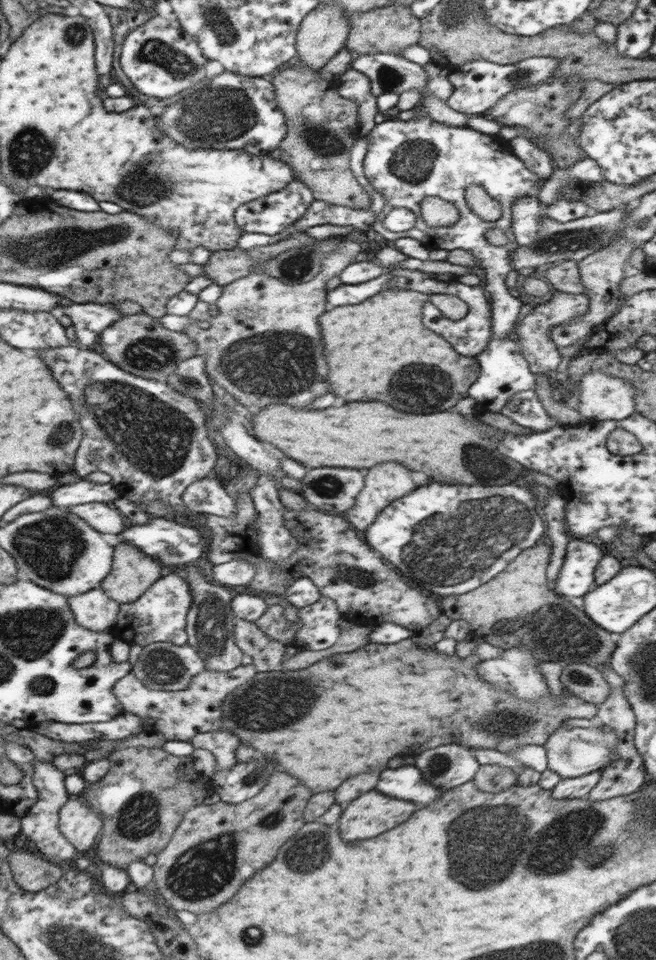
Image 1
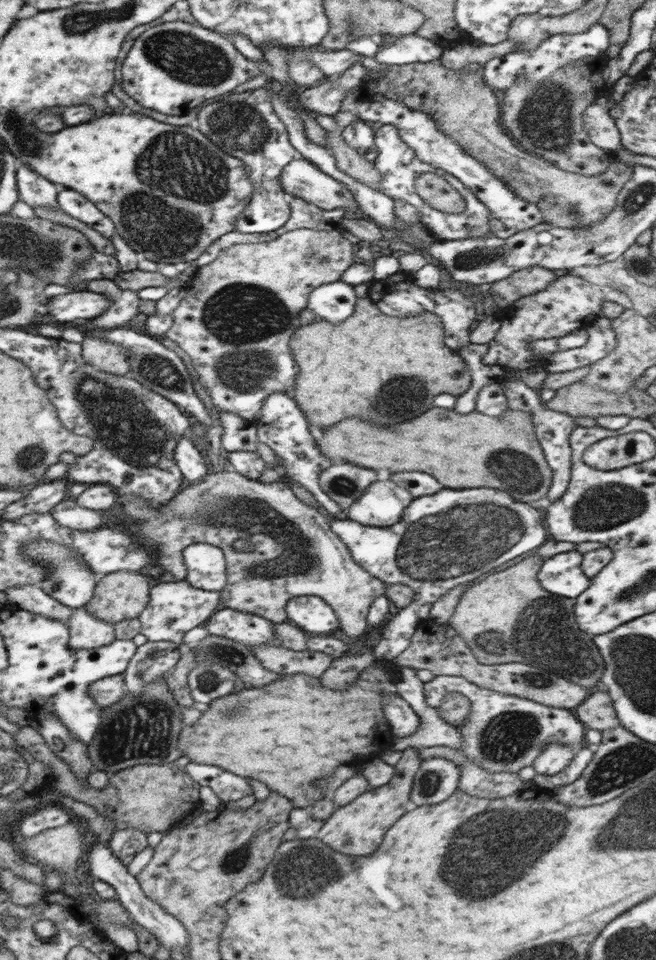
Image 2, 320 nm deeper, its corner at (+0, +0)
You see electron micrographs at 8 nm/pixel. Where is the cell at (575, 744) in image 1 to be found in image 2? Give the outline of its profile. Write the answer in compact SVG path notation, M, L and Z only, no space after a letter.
M562 741L550 742L530 764L535 771L535 775L552 776L561 772L571 760L573 760L574 752L580 746L565 746Z

